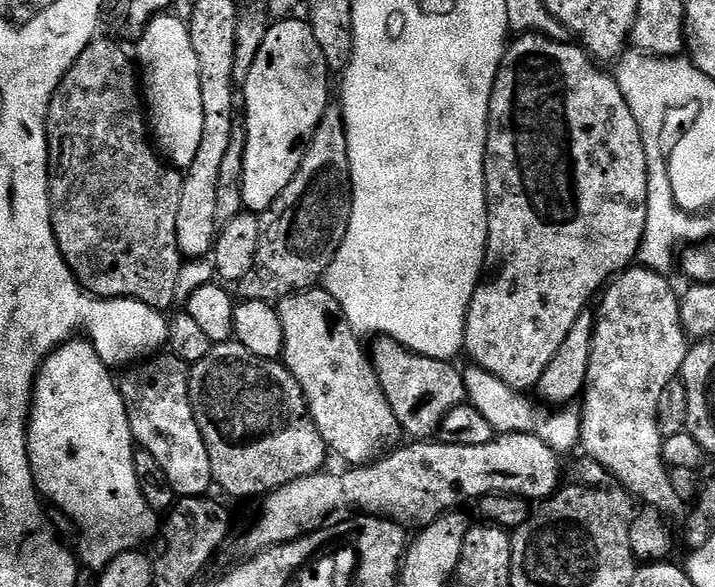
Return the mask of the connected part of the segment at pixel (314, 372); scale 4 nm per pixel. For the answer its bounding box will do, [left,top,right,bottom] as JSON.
[278,286,401,466]

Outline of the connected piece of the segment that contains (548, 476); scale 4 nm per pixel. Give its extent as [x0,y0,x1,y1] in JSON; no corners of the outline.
[244,432,562,553]

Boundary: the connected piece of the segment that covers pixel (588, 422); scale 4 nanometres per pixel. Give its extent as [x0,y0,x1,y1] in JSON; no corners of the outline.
[580,266,690,518]

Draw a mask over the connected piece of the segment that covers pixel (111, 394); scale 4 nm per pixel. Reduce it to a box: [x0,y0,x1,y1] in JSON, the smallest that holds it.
[28,340,158,569]

